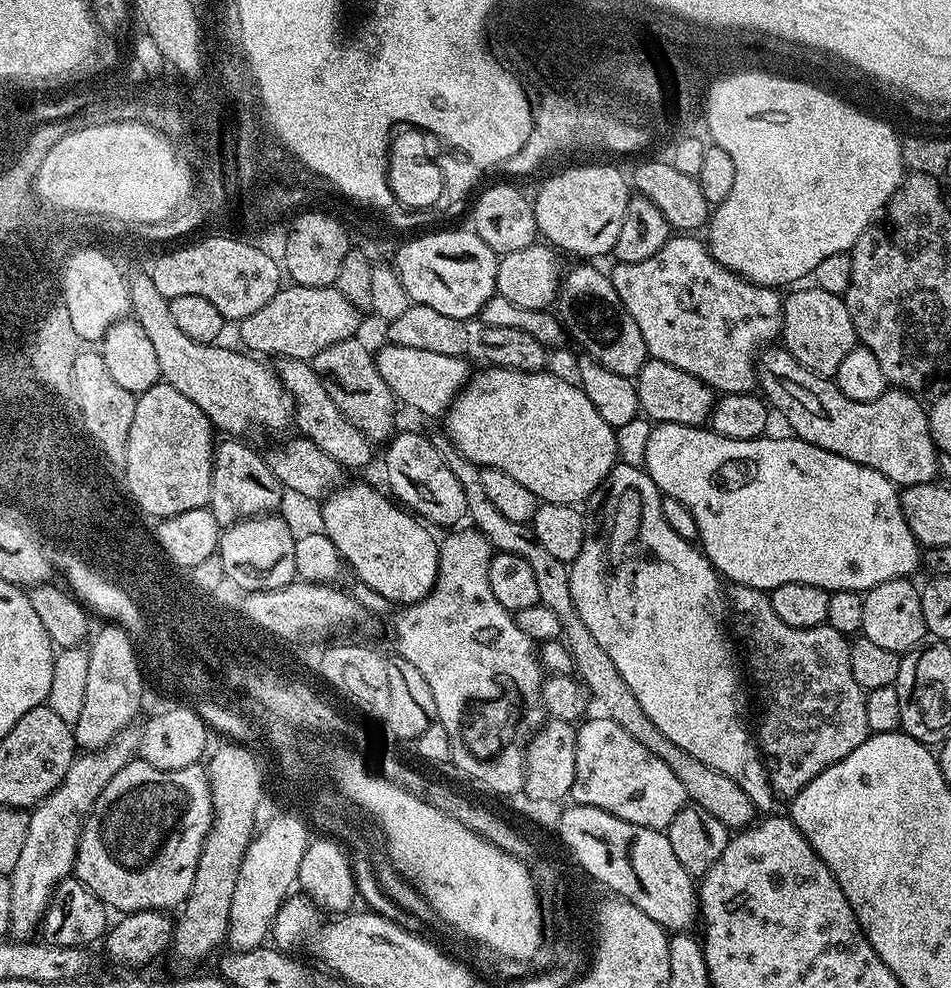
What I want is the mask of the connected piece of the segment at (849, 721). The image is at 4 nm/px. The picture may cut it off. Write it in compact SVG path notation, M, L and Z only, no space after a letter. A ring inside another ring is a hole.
M732 584L730 588L730 608L734 616L736 612L736 620L740 623L740 636L744 639L745 646L748 647L748 660L750 663L756 664L757 670L760 671L756 676L756 680L764 687L760 692L760 696L764 701L760 704L760 736L758 732L758 747L763 759L766 761L768 777L772 783L773 793L777 797L785 796L785 798L791 798L798 794L798 790L802 790L802 786L806 786L806 782L818 778L818 774L822 774L822 770L834 766L834 762L846 758L846 754L850 754L854 750L858 750L858 746L862 746L862 742L866 742L869 738L870 733L868 723L866 722L866 693L863 688L858 686L858 682L854 682L854 670L850 670L850 640L845 633L834 630L827 622L813 628L786 626L786 622L782 622L782 618L778 618L778 614L774 614L772 597L763 588L751 588L750 586L742 586L741 584Z

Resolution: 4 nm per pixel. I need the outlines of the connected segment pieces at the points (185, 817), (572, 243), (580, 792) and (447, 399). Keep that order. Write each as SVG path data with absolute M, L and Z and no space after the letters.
M137 758L122 766L122 770L106 782L106 790L98 794L84 819L76 851L75 879L82 881L105 906L112 910L117 908L120 914L179 909L190 894L202 842L211 825L212 795L208 773L200 764L163 772Z
M600 162L577 163L580 164L577 168L568 168L550 177L534 195L532 209L537 233L561 253L580 256L576 258L607 257L618 242L622 218L626 218L630 184L625 173L623 176L608 164L596 163Z
M603 714L597 716L597 720L585 719L576 728L576 769L571 799L578 804L598 806L638 826L668 829L673 818L689 803L682 782L662 758L646 750L642 742L630 738L618 722Z
M385 343L383 347L380 353L375 353L374 359L378 374L382 374L382 382L390 386L397 401L401 405L409 404L414 411L424 416L443 417L469 380L467 359L464 356L433 354L431 350L413 350L410 346L397 344Z

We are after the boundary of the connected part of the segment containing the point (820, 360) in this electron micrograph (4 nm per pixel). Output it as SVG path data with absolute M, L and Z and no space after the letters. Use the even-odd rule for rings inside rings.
M797 287L795 290L797 292L792 292L789 296L785 295L783 297L784 301L784 327L782 329L782 344L783 347L788 349L788 353L792 355L796 361L799 362L802 366L806 366L811 370L811 372L817 372L819 376L826 376L832 378L835 372L838 370L838 366L842 363L842 358L846 356L846 354L850 353L852 348L857 346L858 341L856 338L856 331L854 330L854 322L850 322L850 310L846 310L846 306L844 305L844 297L843 295L837 294L836 296L832 292L827 292L824 288L800 288Z

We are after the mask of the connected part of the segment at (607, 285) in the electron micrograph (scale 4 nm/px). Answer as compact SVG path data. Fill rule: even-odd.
M592 262L577 264L580 264L577 268L569 272L567 269L563 273L560 290L556 293L554 308L560 323L567 335L572 335L578 343L584 344L583 351L606 370L635 378L650 358L646 342L642 342L642 330L638 330L638 322L634 322L626 306L622 306L618 290L614 290L612 277L607 271L599 272Z

